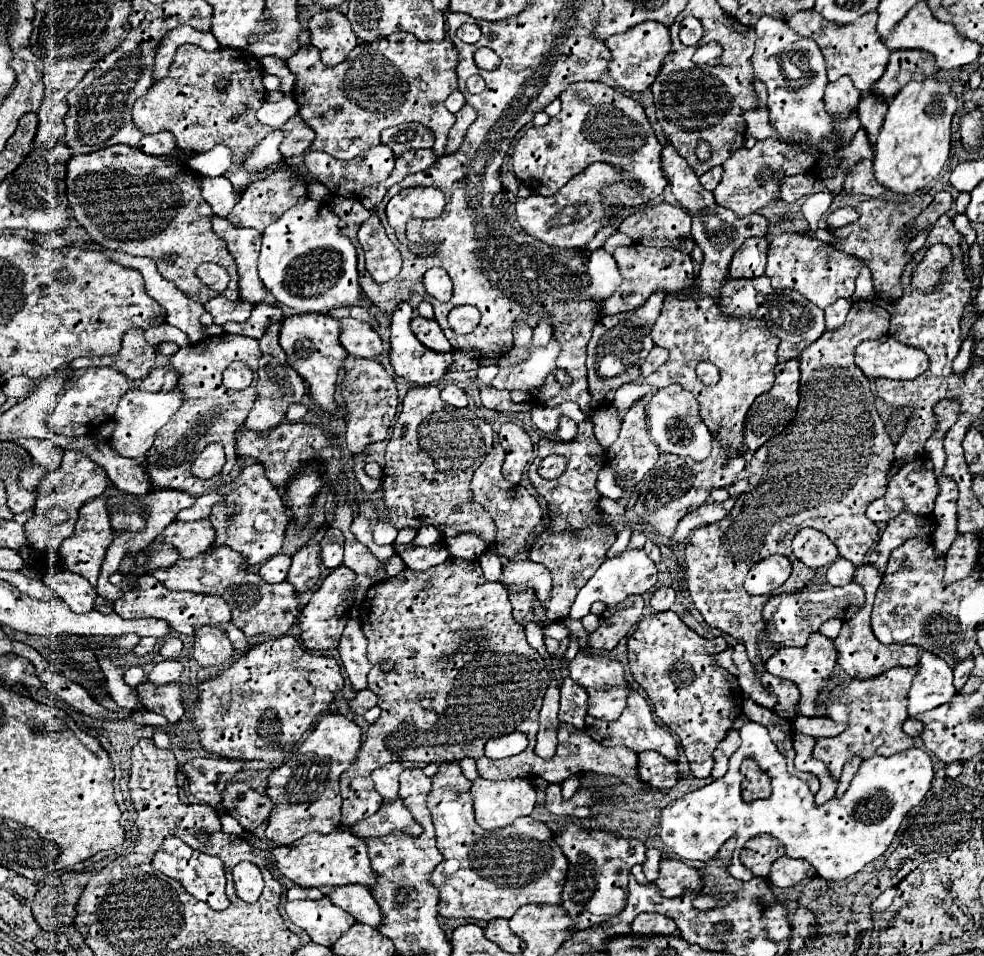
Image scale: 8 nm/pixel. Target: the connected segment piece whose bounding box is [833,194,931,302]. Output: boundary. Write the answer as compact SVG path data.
M917 194L911 202L905 200L901 204L893 204L893 202L885 202L881 198L871 198L871 200L863 200L857 204L857 214L859 218L845 226L845 228L837 228L835 230L835 242L833 248L841 250L841 252L851 252L853 256L861 258L867 268L871 270L871 278L873 278L873 288L875 292L889 300L895 302L901 298L903 294L903 286L901 286L901 274L905 270L905 266L913 260L913 254L907 252L907 244L909 240L901 238L905 236L905 228L909 224L915 222L915 218L931 204L931 196L929 194Z

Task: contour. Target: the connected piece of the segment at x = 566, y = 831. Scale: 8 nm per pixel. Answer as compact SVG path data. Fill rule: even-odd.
M567 822L563 826L557 828L557 832L553 832L553 840L559 842L563 854L569 860L569 870L567 870L567 880L563 886L563 908L569 912L569 916L575 922L573 930L585 930L591 928L595 924L607 922L609 918L617 916L625 904L627 904L627 882L629 882L629 872L635 864L643 864L645 862L645 844L637 838L623 838L623 836L615 836L611 832L603 832L603 830L587 830L583 826L577 826L573 822ZM599 880L611 880L613 882L613 902L611 902L611 914L591 914L589 912L589 904L595 902L595 906L603 906L605 904L605 884Z

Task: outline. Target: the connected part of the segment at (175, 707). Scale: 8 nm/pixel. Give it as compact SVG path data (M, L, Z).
M143 682L135 690L149 710L165 716L169 722L181 720L181 716L185 712L183 704L181 704L181 684L155 686L155 690L153 690L153 684Z

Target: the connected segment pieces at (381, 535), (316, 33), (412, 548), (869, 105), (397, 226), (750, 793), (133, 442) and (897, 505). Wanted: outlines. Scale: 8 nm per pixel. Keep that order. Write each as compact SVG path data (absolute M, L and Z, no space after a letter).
M381 516L373 524L373 538L377 544L393 544L397 538L397 530L395 530L395 526L391 526L391 522L385 516Z
M321 10L309 18L311 44L319 48L325 66L337 66L357 46L357 36L339 10Z
M405 544L405 546L393 546L393 548L403 558L407 568L411 568L411 570L429 570L431 566L437 566L437 564L445 562L445 558L449 558L447 548L441 544L433 544L427 548L415 546L415 544Z
M865 94L859 102L859 122L861 122L861 128L865 128L867 136L869 136L869 142L875 144L877 140L877 134L879 134L879 128L883 124L883 118L887 114L887 104L879 98L875 98L873 94Z
M415 187L399 192L389 204L387 204L387 220L397 232L401 234L401 220L411 220L411 218L437 218L446 201L444 194L433 187Z
M745 759L740 767L742 774L742 798L745 802L753 802L757 798L767 798L771 794L771 780L752 759Z
M179 384L169 392L143 392L139 388L131 388L117 406L117 412L115 412L117 428L111 436L111 448L121 456L143 460L143 456L147 454L147 450L155 440L157 430L169 422L169 418L179 410L183 400L185 400L185 394L181 392Z
M919 456L915 459L915 463L911 462L899 468L899 472L889 480L885 496L867 506L867 518L871 522L875 522L875 524L887 522L901 512L909 512L915 516L931 516L933 514L935 498L939 494L939 484L937 484L937 476L935 476L932 461L927 459L925 464L925 458L927 456Z

